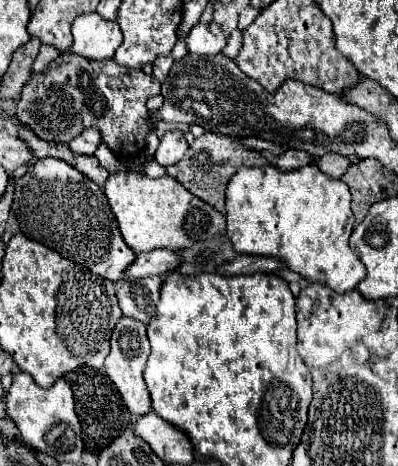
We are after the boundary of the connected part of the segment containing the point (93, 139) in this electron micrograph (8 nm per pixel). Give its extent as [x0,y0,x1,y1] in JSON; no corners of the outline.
[67,128,101,156]

